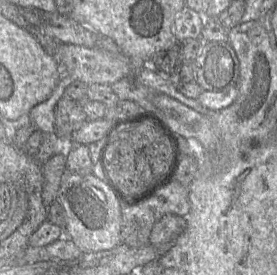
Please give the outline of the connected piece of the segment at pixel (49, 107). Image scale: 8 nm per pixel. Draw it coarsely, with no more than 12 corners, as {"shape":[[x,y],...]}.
{"shape":[[62,74],[28,116],[42,134],[56,131],[55,108],[73,78]]}

